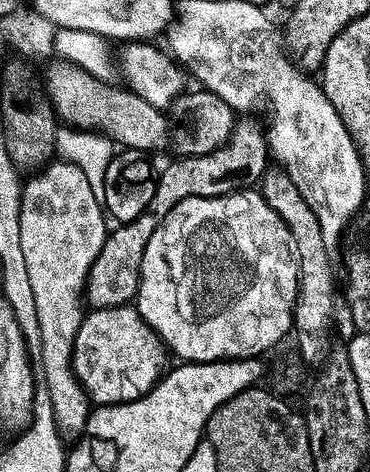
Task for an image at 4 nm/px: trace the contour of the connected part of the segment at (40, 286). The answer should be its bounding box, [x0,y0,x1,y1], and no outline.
[21,160,111,440]

